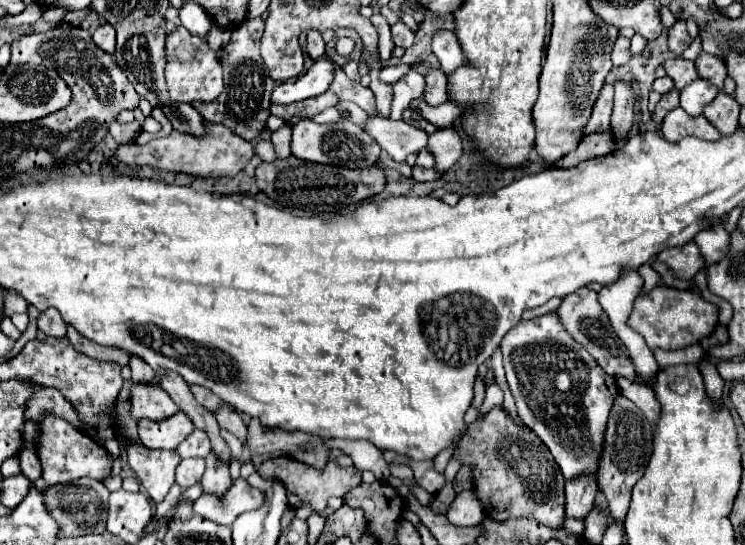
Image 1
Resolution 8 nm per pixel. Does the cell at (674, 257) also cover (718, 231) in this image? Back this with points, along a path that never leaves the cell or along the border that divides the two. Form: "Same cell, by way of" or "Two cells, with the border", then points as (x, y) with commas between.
Two cells, with the border (694, 240), (695, 243), (699, 246), (700, 252), (702, 252), (703, 257), (705, 258), (706, 266)

